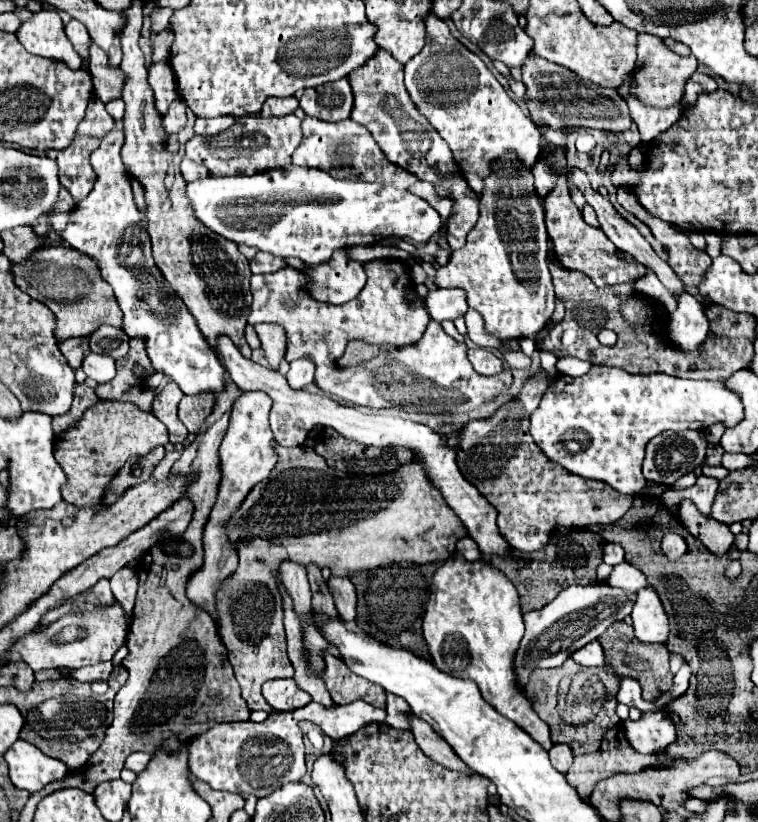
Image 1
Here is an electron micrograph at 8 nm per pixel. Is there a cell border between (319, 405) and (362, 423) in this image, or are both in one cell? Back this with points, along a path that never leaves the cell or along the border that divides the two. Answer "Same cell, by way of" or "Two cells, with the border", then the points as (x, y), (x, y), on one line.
Same cell, by way of (339, 415)

